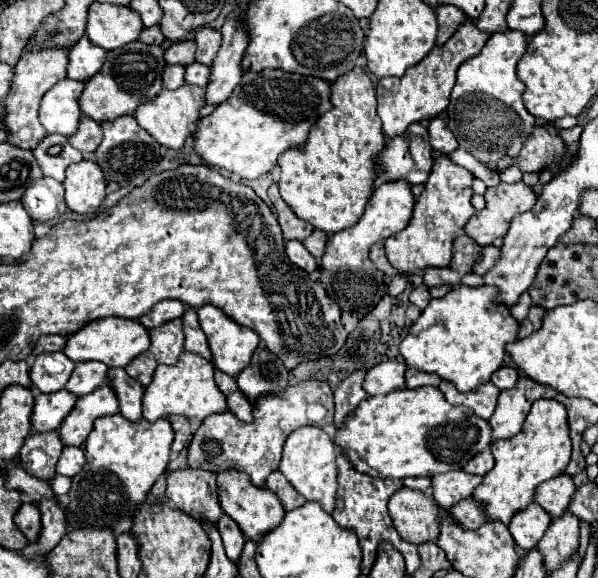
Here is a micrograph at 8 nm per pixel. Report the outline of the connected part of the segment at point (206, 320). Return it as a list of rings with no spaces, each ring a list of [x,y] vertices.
[[[201,306],[197,310],[199,324],[209,340],[215,368],[221,368],[229,376],[239,376],[251,362],[253,352],[259,346],[257,332],[229,320],[217,306]]]

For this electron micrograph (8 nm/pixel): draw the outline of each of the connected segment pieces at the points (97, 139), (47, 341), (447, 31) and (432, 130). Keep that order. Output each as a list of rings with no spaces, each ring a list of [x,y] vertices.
[[[83,116],[79,122],[79,130],[69,138],[69,142],[83,154],[95,152],[97,144],[101,144],[101,124],[89,120],[89,116]]]
[[[43,336],[33,348],[33,356],[37,354],[47,354],[47,352],[61,352],[67,344],[65,336]]]
[[[439,6],[435,8],[437,12],[437,22],[439,22],[439,34],[437,34],[437,44],[445,44],[453,32],[457,32],[457,28],[467,22],[467,16],[459,10],[459,8],[453,8],[453,6]]]
[[[433,118],[429,124],[429,140],[433,150],[441,152],[441,154],[451,154],[459,144],[453,136],[453,132],[449,130],[449,126],[445,124],[443,118]]]

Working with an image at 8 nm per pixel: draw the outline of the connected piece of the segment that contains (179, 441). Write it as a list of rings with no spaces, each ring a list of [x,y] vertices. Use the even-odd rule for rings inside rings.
[[[169,416],[169,422],[171,422],[173,430],[175,430],[175,440],[173,440],[171,450],[181,452],[183,448],[187,448],[189,440],[191,440],[191,436],[193,436],[191,424],[189,424],[189,420],[187,420],[185,416]]]

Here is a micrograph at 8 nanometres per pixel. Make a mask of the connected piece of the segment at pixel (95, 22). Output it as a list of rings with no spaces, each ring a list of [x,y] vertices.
[[[93,2],[89,8],[85,34],[93,44],[105,50],[115,50],[137,40],[141,30],[141,16],[137,16],[129,6]]]

